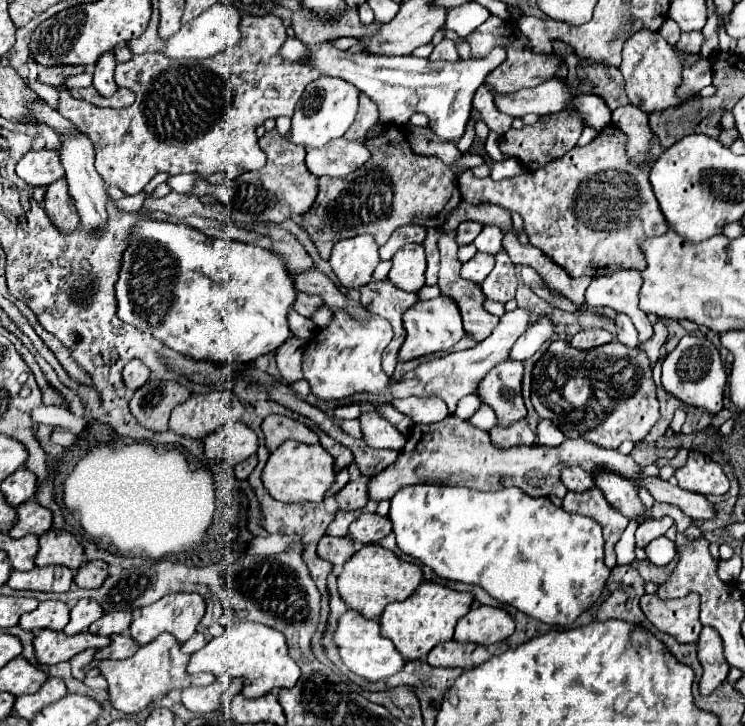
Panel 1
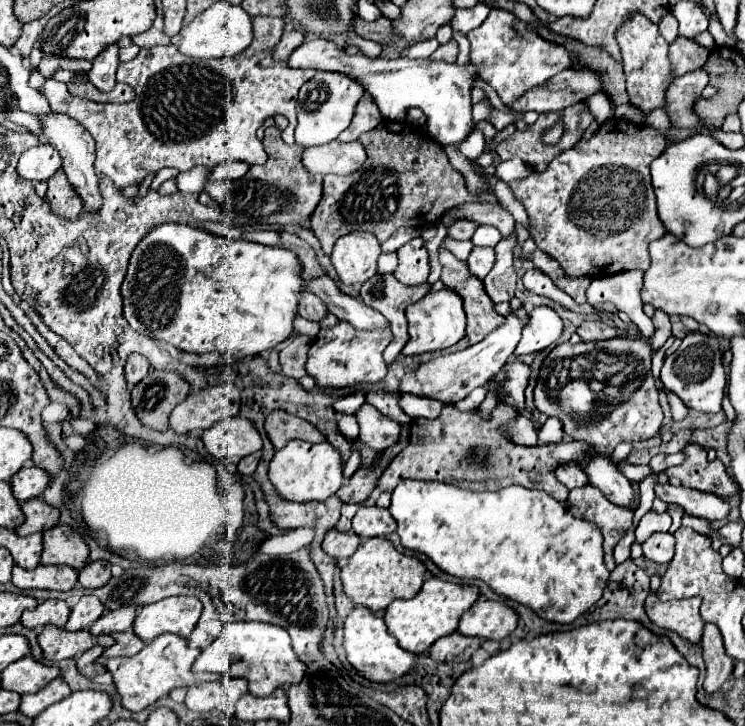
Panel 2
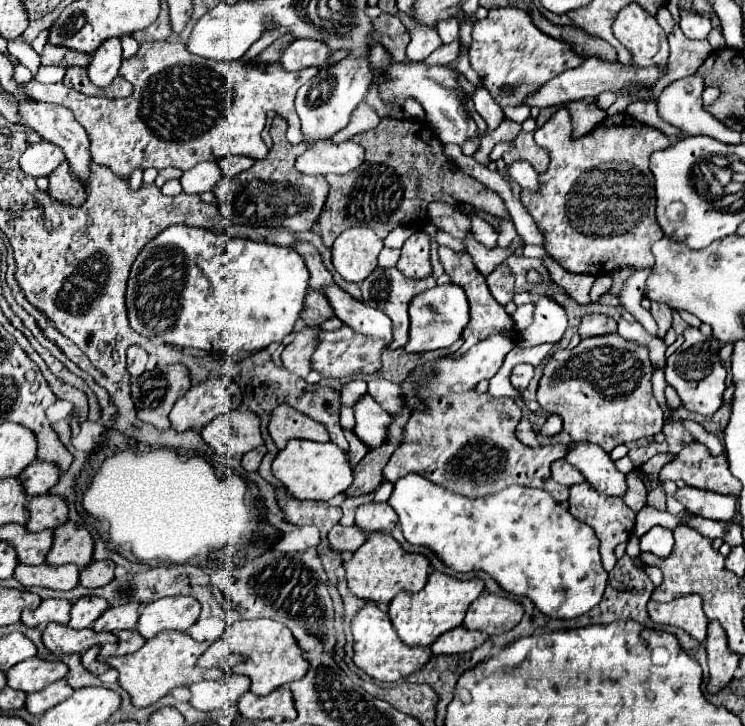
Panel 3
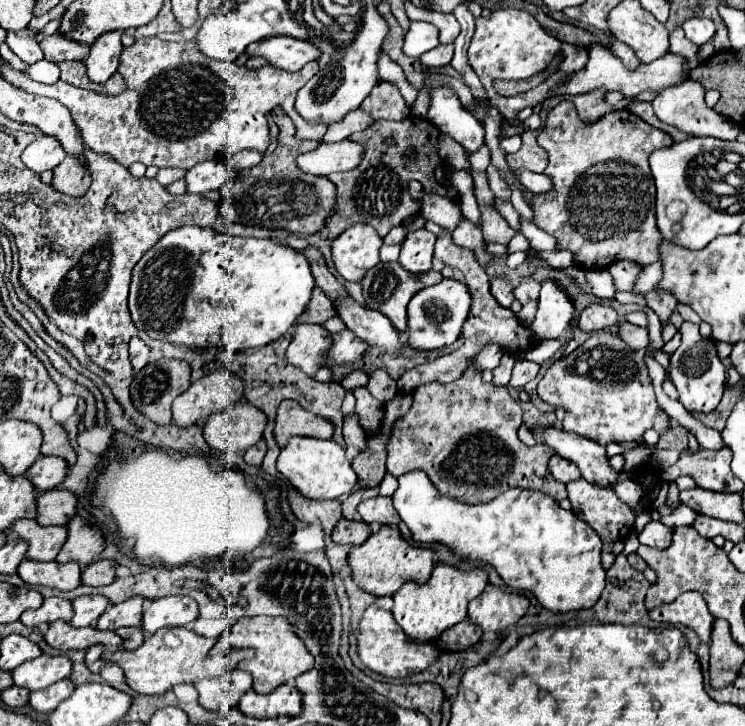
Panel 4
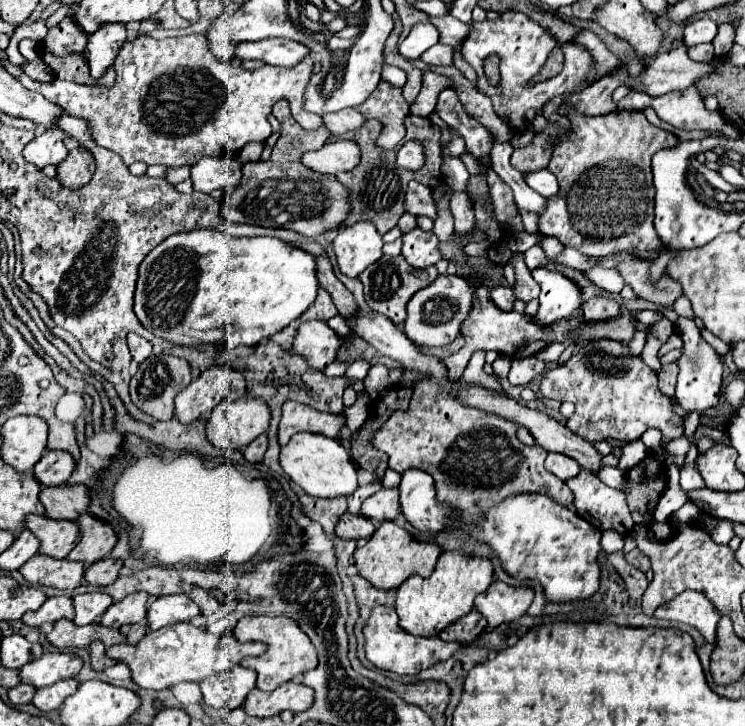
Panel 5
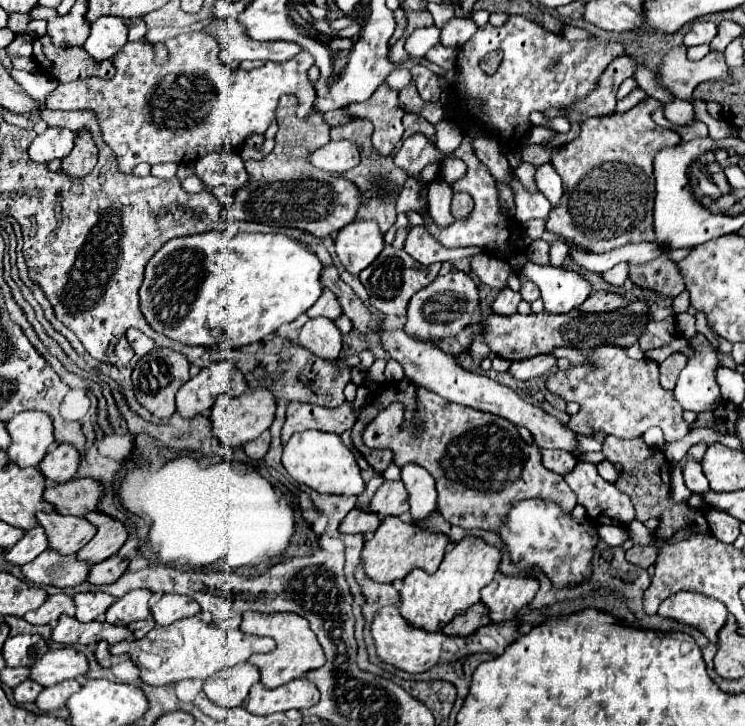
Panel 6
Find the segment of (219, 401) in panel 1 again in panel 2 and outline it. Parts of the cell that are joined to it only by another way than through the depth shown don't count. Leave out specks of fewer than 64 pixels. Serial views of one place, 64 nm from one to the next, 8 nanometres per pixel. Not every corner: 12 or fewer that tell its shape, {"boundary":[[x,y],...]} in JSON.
{"boundary":[[234,384],[190,392],[170,414],[178,434],[236,416]]}

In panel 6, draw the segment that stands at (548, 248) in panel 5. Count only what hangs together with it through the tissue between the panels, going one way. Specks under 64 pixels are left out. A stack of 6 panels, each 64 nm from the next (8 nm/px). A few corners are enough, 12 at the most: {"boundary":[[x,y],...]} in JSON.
{"boundary":[[563,241],[550,243],[550,264],[561,267],[568,257]]}

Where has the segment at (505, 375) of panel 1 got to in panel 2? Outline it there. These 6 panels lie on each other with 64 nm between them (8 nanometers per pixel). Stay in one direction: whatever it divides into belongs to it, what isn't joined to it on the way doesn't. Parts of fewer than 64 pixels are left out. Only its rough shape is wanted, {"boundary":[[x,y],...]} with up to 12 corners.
{"boundary":[[508,362],[492,382],[502,382],[502,400],[524,408],[530,366]]}

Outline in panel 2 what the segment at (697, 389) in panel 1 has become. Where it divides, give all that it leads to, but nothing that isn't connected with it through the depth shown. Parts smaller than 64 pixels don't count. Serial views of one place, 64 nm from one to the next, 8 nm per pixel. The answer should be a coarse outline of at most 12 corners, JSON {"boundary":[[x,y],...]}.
{"boundary":[[688,332],[664,360],[664,388],[688,408],[720,412],[718,338]]}

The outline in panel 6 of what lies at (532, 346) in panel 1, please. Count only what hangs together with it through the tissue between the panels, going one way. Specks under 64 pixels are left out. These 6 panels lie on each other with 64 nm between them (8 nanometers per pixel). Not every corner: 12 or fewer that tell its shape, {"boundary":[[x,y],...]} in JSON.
{"boundary":[[526,262],[546,312],[578,308],[592,284],[578,272]]}

